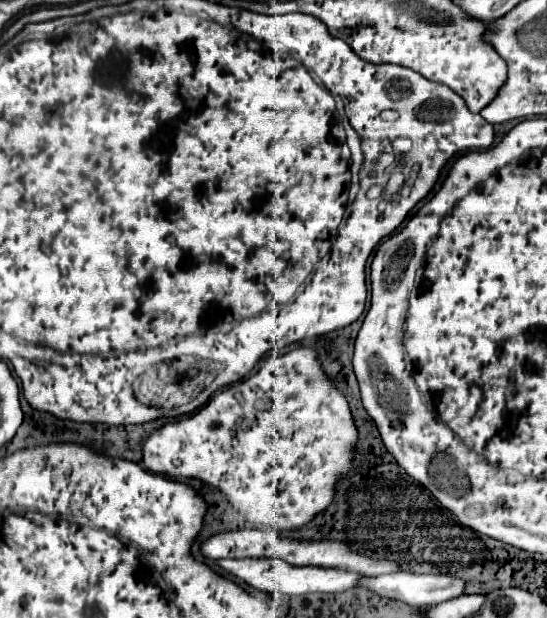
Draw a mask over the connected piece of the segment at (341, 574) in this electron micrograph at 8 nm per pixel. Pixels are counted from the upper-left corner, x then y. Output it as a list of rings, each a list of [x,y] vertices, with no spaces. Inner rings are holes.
[[[267,557],[267,559],[221,559],[219,561],[221,569],[235,575],[237,579],[245,581],[247,585],[259,589],[259,591],[279,593],[283,595],[305,595],[305,593],[345,593],[349,589],[361,587],[361,577],[359,573],[343,571],[343,569],[325,569],[317,565],[287,565],[287,561],[281,561],[277,557]]]

